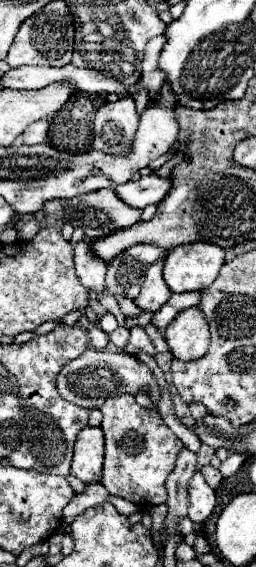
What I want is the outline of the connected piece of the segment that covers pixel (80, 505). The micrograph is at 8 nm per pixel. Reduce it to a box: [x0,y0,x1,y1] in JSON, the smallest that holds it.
[64,484,110,524]

